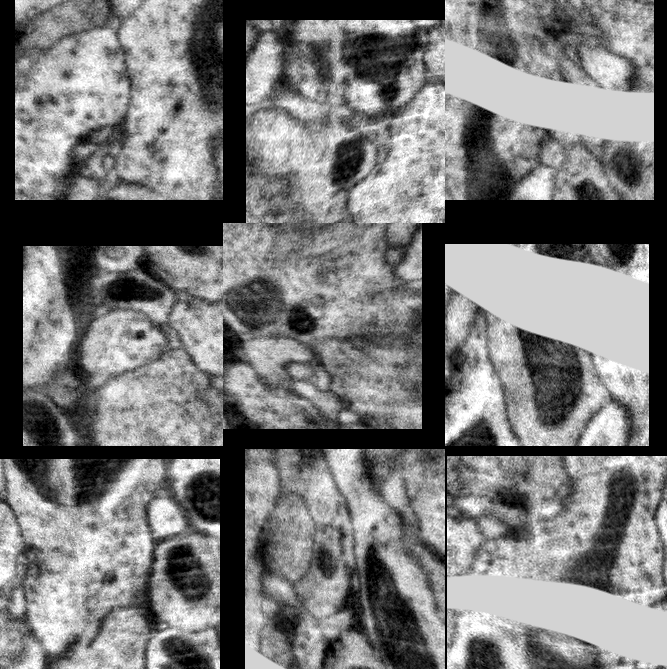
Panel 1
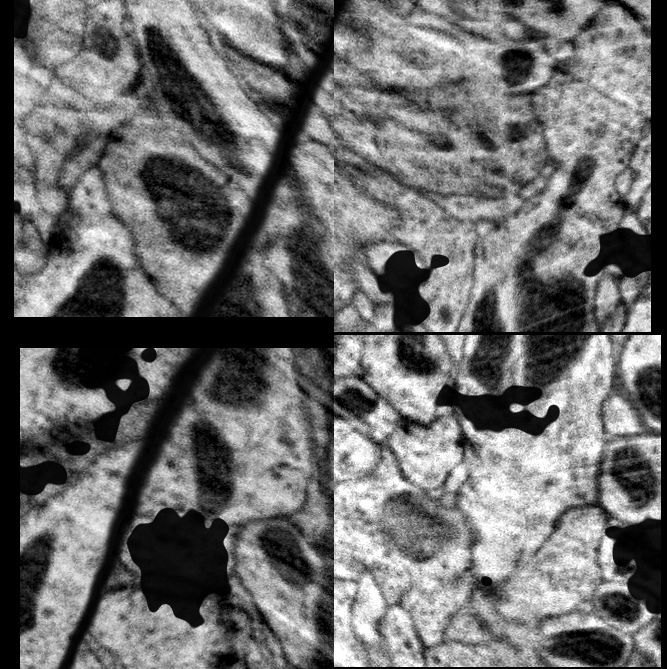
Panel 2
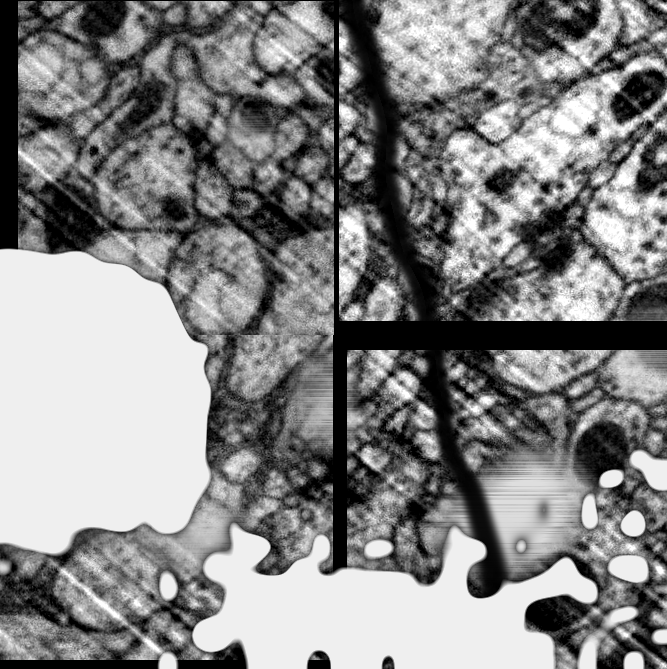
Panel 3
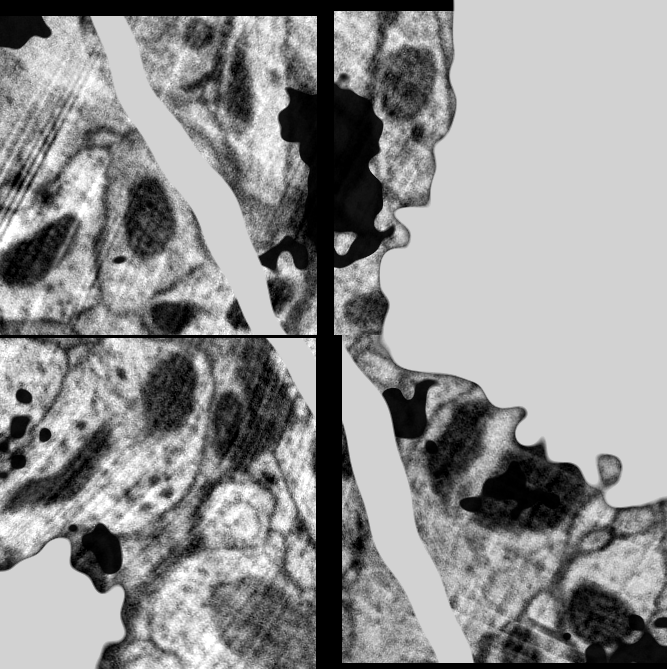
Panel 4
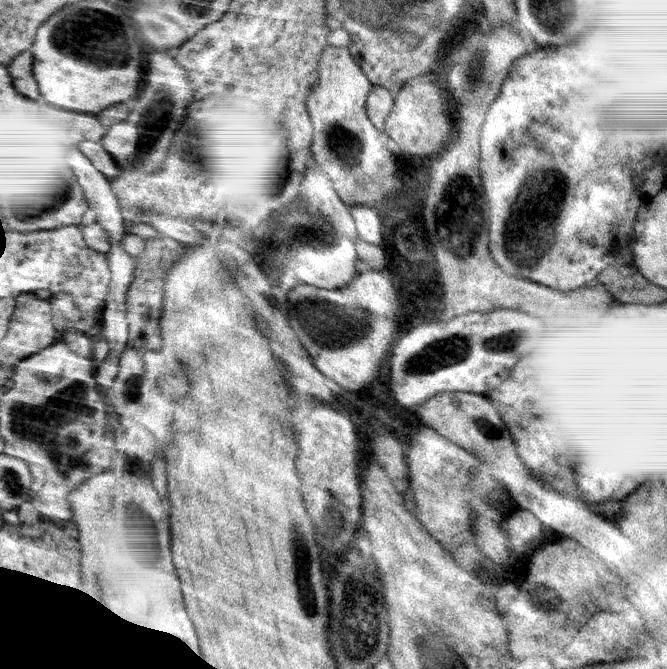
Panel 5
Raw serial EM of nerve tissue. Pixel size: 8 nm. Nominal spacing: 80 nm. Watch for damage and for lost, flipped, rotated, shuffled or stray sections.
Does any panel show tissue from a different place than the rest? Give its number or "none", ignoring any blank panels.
3

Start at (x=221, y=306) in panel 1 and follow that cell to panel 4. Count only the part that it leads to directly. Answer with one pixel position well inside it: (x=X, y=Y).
(x=307, y=564)

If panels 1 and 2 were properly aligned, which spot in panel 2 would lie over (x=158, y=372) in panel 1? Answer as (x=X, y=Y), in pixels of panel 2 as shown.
(x=368, y=488)

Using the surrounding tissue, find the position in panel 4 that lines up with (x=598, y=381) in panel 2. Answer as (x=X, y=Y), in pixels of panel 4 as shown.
(x=538, y=566)

